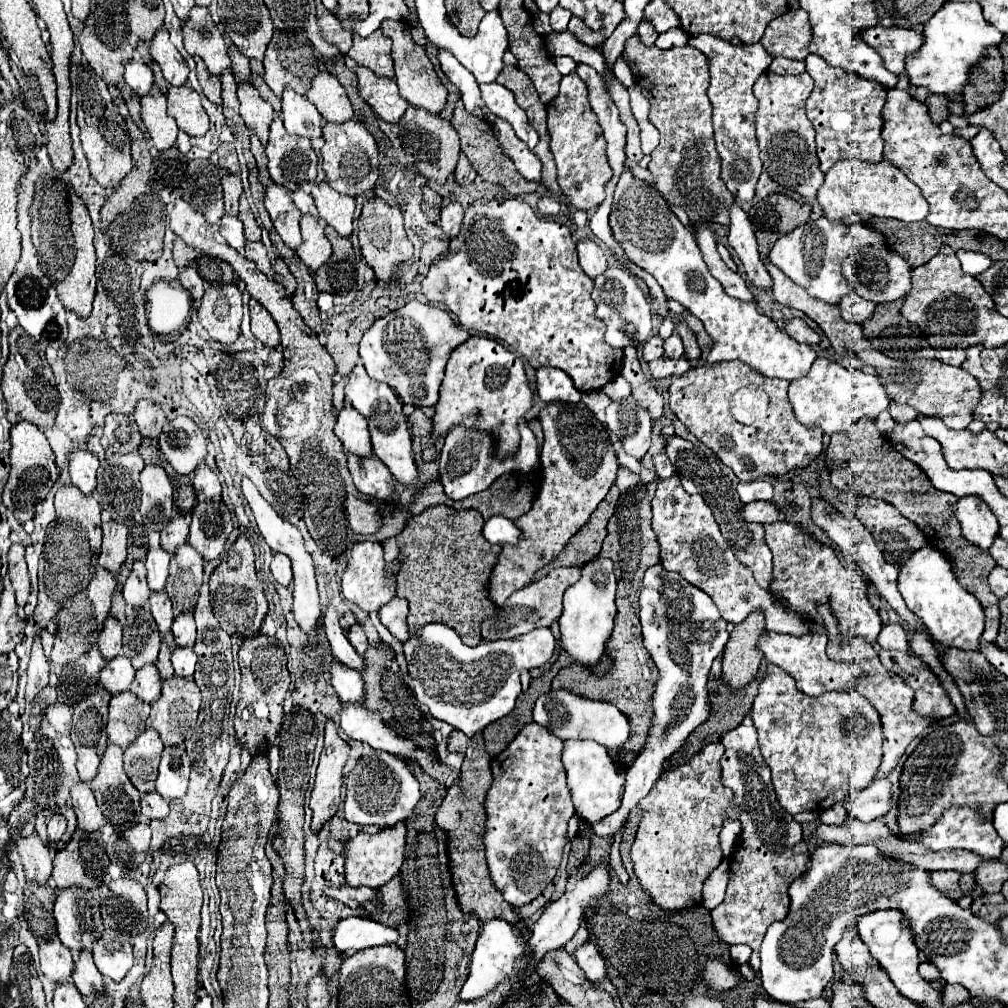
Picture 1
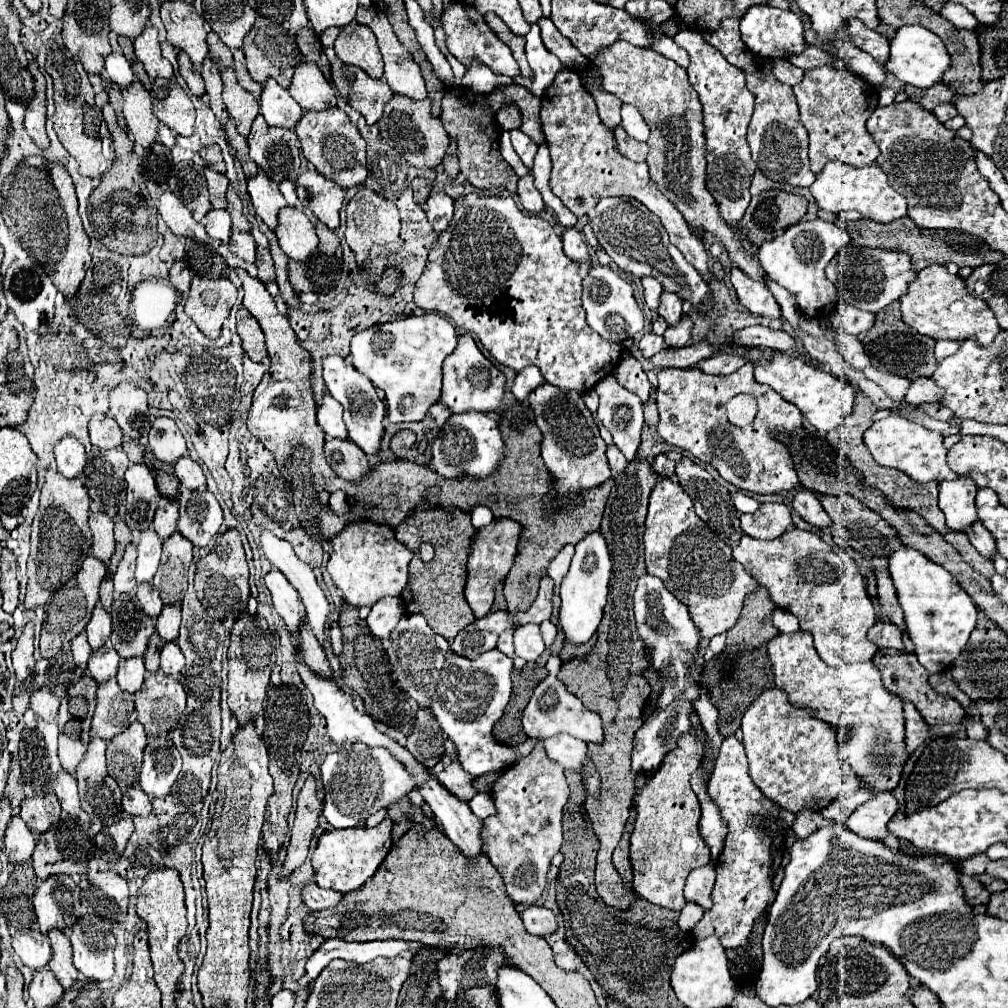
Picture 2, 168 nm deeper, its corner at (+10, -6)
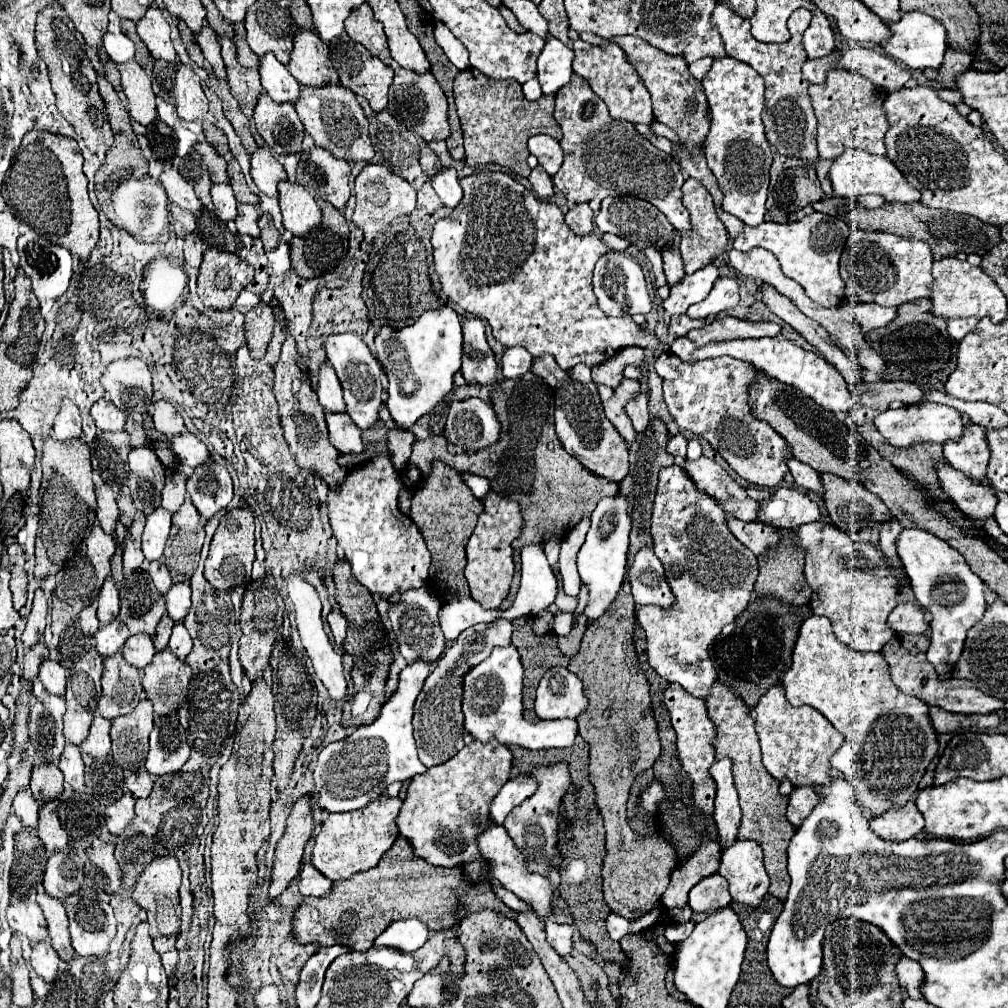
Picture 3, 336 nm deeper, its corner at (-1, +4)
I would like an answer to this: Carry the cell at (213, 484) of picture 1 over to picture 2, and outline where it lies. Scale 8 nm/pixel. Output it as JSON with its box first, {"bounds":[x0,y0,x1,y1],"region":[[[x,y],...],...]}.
{"bounds":[174,456,206,490],"region":[[[182,456],[174,462],[174,474],[180,480],[180,484],[188,490],[206,488],[206,478],[204,478],[202,466],[198,462],[194,462],[190,456]]]}

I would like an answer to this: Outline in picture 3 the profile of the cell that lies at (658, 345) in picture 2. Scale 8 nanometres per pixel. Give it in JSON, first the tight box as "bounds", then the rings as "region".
{"bounds":[669,314,705,338],"region":[[[681,314],[681,316],[673,316],[671,318],[669,334],[679,338],[679,336],[685,336],[689,330],[701,328],[701,326],[705,326],[705,320],[691,320],[691,318],[687,318],[687,314]]]}

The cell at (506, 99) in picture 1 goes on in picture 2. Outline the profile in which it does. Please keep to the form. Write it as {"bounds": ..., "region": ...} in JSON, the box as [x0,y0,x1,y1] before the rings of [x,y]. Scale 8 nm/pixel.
{"bounds":[510,130,538,168],"region":[[[510,130],[510,136],[512,136],[512,146],[514,146],[516,154],[520,156],[520,160],[526,164],[526,168],[532,168],[534,166],[534,156],[538,152],[538,144],[532,142],[520,130]]]}

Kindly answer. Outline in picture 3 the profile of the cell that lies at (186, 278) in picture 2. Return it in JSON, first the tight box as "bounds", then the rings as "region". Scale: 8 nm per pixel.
{"bounds":[183,234,203,270],"region":[[[189,234],[185,238],[183,252],[185,252],[185,264],[191,266],[193,270],[197,270],[203,262],[203,242],[201,242],[201,238],[197,234]]]}

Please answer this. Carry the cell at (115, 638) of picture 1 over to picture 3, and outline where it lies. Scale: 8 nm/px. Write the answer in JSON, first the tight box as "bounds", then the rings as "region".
{"bounds":[97,576,119,626],"region":[[[111,576],[105,580],[99,600],[97,600],[97,618],[99,624],[105,626],[111,620],[115,620],[119,616],[119,594],[117,594],[117,586],[113,584]]]}

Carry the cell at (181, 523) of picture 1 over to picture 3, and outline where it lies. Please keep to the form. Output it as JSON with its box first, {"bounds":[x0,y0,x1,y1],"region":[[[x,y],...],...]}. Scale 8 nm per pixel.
{"bounds":[163,470,185,514],"region":[[[167,470],[167,482],[165,482],[165,488],[163,488],[163,508],[171,514],[175,514],[181,504],[185,502],[185,476],[179,472],[179,470]]]}

